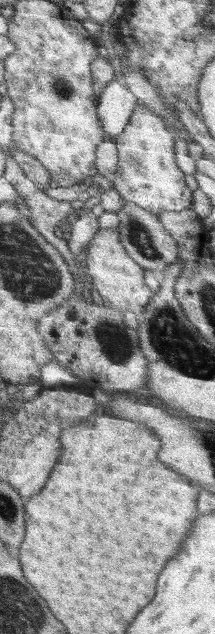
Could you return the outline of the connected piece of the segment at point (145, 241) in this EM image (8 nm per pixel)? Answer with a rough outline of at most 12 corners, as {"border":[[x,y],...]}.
{"border":[[133,202],[115,213],[126,251],[165,271],[178,247],[159,218]]}

